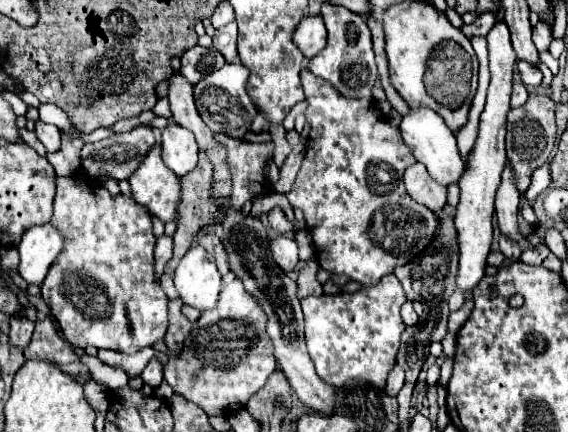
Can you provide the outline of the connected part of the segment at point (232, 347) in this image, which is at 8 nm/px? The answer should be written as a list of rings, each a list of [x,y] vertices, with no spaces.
[[[235,278],[233,282],[223,286],[217,306],[203,312],[201,318],[193,324],[187,342],[183,342],[183,350],[177,356],[167,350],[167,384],[189,402],[197,404],[209,416],[233,416],[235,406],[245,408],[249,398],[259,388],[263,388],[263,382],[267,382],[267,378],[277,368],[271,350],[271,338],[267,338],[265,328],[267,314],[263,314],[259,302],[255,302],[255,298],[247,294],[243,282]]]

